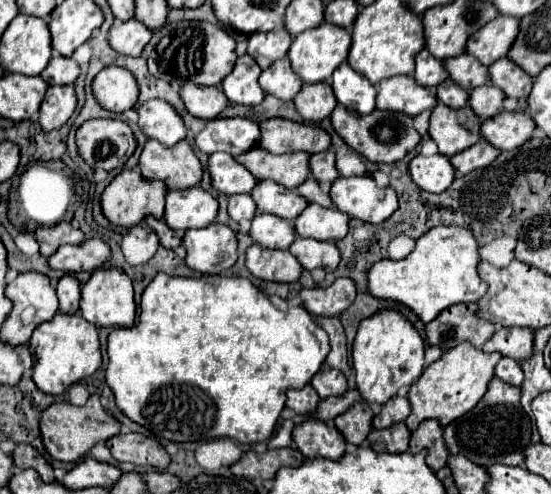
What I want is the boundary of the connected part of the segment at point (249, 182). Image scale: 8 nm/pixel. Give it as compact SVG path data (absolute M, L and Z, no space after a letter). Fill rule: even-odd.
M215 152L209 156L209 172L213 188L227 196L249 194L257 184L255 176L249 174L243 164L239 164L233 156L225 152Z

